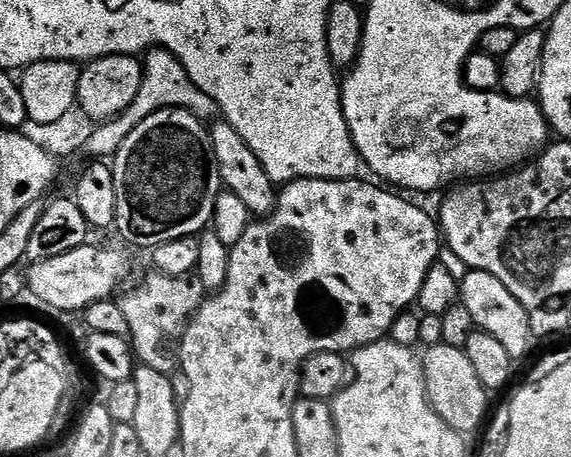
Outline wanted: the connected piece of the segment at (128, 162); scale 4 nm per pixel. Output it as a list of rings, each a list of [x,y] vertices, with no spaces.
[[[167,107],[158,113],[148,115],[146,121],[142,121],[142,125],[138,125],[138,129],[134,129],[134,133],[130,133],[130,137],[126,137],[126,141],[122,141],[122,145],[116,156],[111,160],[110,166],[114,173],[114,189],[118,192],[118,209],[116,210],[114,231],[117,231],[126,242],[133,243],[136,247],[151,249],[162,245],[166,241],[178,241],[179,239],[199,236],[213,222],[215,201],[222,192],[222,184],[218,165],[215,163],[214,153],[211,149],[209,128],[205,126],[201,119],[194,117],[191,111],[183,111],[177,107]]]

